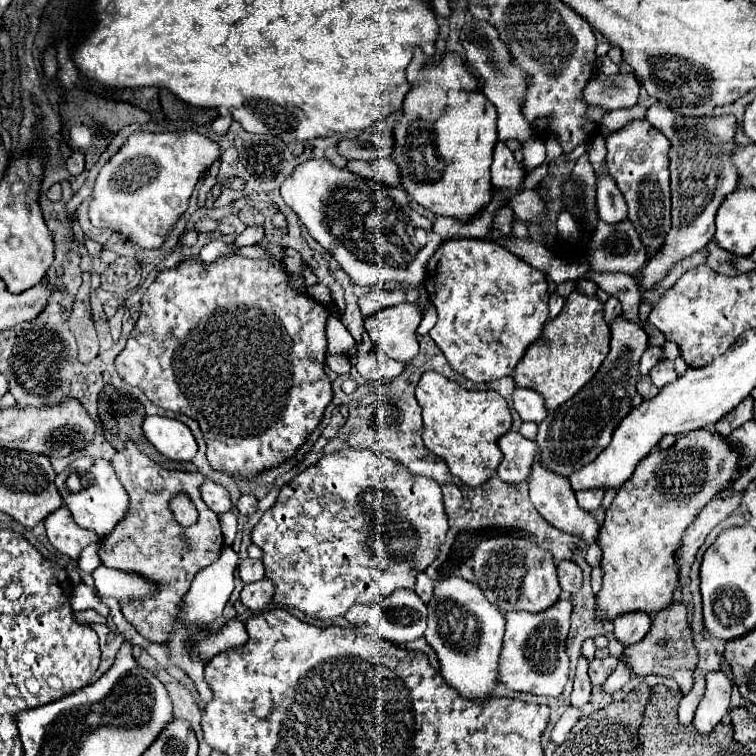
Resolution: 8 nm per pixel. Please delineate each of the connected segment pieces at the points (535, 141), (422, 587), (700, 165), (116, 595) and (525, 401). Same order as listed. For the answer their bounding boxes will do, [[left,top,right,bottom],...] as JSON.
[[523,137,545,171],[415,573,435,603],[643,103,737,289],[93,567,155,599],[513,387,547,423]]

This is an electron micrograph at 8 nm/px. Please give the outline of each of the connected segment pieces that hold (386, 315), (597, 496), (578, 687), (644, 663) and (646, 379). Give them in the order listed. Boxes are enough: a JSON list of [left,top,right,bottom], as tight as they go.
[[363,299,425,363],[575,489,603,511],[571,657,591,709],[623,599,697,695],[637,375,659,399]]

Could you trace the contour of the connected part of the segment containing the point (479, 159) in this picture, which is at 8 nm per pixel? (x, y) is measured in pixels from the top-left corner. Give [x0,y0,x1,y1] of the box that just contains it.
[391,49,497,221]

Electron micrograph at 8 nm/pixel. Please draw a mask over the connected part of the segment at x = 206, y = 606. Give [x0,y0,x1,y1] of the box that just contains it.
[167,545,239,704]

